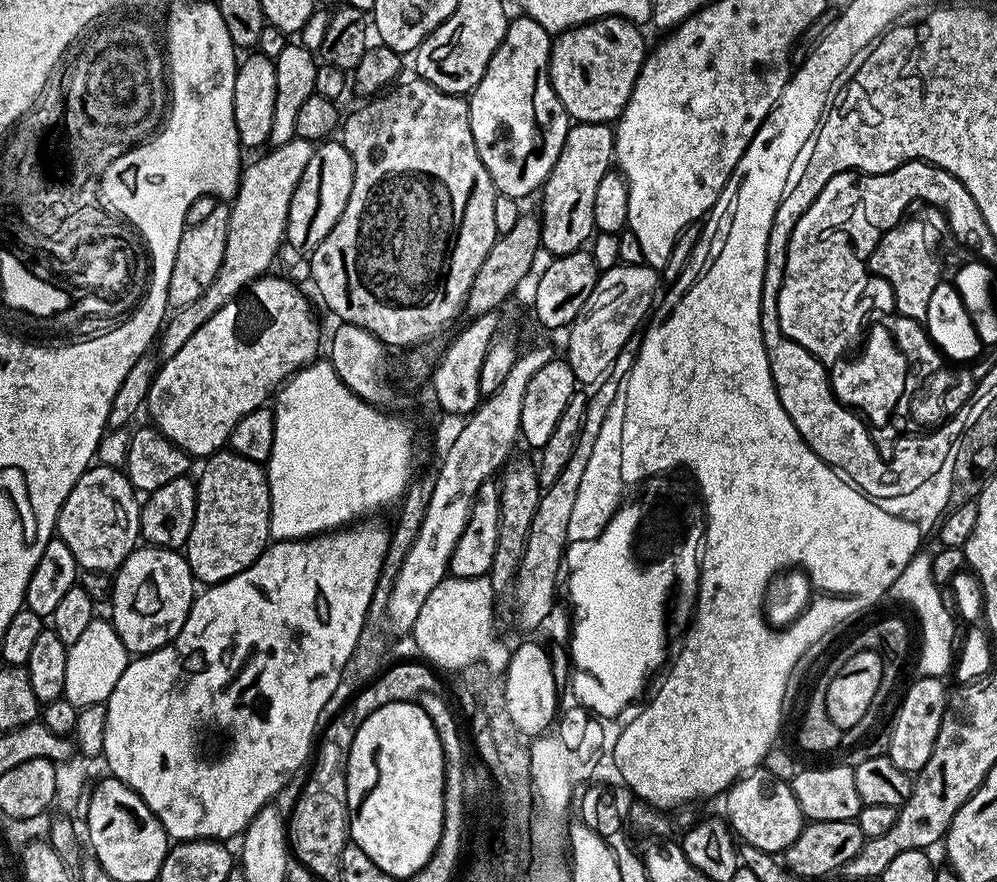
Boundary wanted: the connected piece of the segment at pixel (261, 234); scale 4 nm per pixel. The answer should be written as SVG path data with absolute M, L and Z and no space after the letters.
M295 139L271 147L268 151L260 154L265 156L258 157L249 168L247 165L243 169L236 195L230 204L226 254L222 254L222 266L218 266L214 282L210 282L210 286L206 286L206 290L198 294L194 302L175 309L167 317L158 336L161 357L167 358L178 354L178 350L182 350L186 342L190 342L194 330L210 322L210 318L214 318L214 314L218 314L218 310L222 310L226 302L247 293L255 280L260 279L271 269L268 267L275 262L276 251L279 250L280 244L282 248L285 243L290 200L298 190L298 182L302 182L302 172L310 162L314 144L310 140Z

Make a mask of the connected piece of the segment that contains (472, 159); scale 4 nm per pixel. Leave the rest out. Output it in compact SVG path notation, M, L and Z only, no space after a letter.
M411 79L405 84L397 83L389 87L383 94L369 99L361 108L356 108L349 116L347 113L343 117L342 143L354 162L354 186L350 186L350 198L346 202L346 210L342 210L342 218L334 222L334 230L330 230L330 234L326 234L326 238L322 238L320 245L310 254L316 292L324 299L325 306L337 316L335 319L345 324L362 326L362 330L370 330L370 334L374 334L382 343L393 349L405 350L431 341L432 335L442 331L459 314L460 308L462 312L468 299L468 291L472 289L474 276L478 274L478 266L486 262L486 254L490 254L490 246L494 246L498 235L494 226L494 202L498 193L474 146L467 99L464 96L451 96L449 92L438 90L438 86L430 86L430 82L425 80Z

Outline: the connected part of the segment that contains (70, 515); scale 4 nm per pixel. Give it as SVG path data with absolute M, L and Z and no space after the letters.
M97 463L80 475L66 502L62 502L55 535L70 546L70 554L74 554L81 569L115 573L124 565L124 559L138 547L140 505L136 489L120 468Z

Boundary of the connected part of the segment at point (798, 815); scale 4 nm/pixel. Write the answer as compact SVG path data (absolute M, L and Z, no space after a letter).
M753 770L741 776L728 789L723 800L724 808L728 811L726 820L733 833L747 847L757 848L763 852L784 853L792 845L794 838L798 838L806 823L806 817L792 793L791 783L774 778L763 770Z

